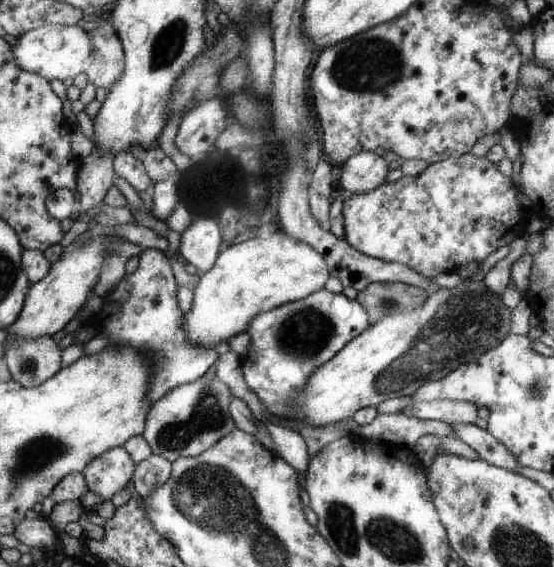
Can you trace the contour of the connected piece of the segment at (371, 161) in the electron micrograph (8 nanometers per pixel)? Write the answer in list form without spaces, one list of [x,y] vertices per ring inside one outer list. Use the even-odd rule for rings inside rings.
[[[361,151],[342,165],[340,184],[352,193],[372,193],[388,178],[388,162],[374,151]]]

